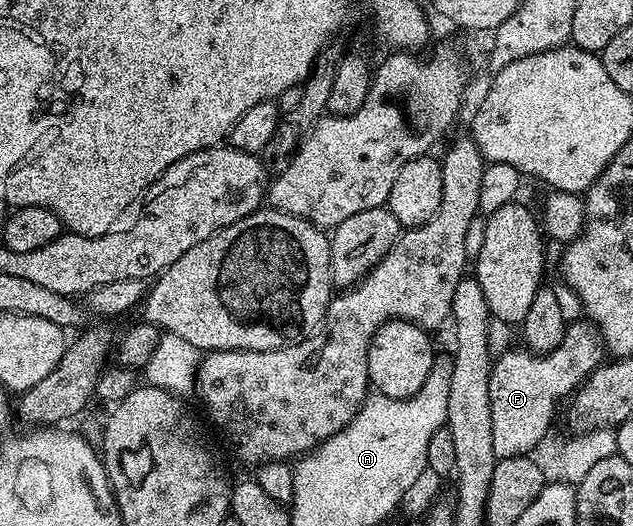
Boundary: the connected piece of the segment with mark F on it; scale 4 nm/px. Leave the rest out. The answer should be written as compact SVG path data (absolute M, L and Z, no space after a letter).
M586 319L570 322L565 339L553 351L536 355L526 348L518 348L500 357L498 354L489 375L489 411L493 411L496 458L528 456L531 448L550 431L559 400L574 394L605 357L599 330Z

